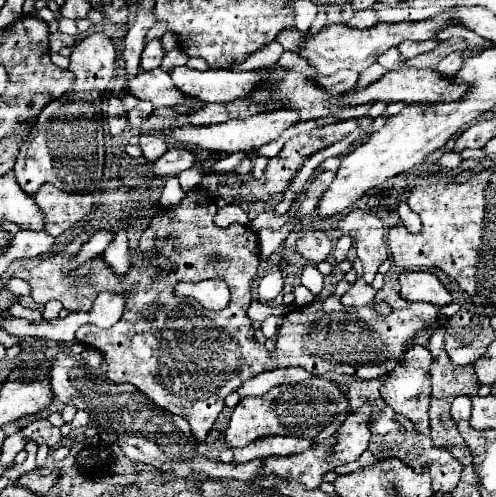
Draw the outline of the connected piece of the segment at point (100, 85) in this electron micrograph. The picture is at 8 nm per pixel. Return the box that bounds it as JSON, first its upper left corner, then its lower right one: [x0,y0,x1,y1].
[69,34,115,98]

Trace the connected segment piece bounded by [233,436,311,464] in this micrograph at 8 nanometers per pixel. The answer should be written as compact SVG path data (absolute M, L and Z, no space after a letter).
M265 436L265 438L257 438L255 442L243 446L243 448L235 448L235 456L233 460L237 464L255 460L255 458L267 458L271 454L299 454L303 450L307 450L307 446L311 446L311 440L303 440L303 438L293 438L293 436Z

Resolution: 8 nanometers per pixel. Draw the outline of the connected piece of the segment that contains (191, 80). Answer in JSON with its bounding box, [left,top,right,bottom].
[171,66,261,102]

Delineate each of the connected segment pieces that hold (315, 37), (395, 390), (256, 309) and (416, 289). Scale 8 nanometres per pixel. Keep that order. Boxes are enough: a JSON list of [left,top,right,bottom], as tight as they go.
[[297,14,451,74],[381,346,433,434],[247,300,269,320],[399,272,451,306]]

